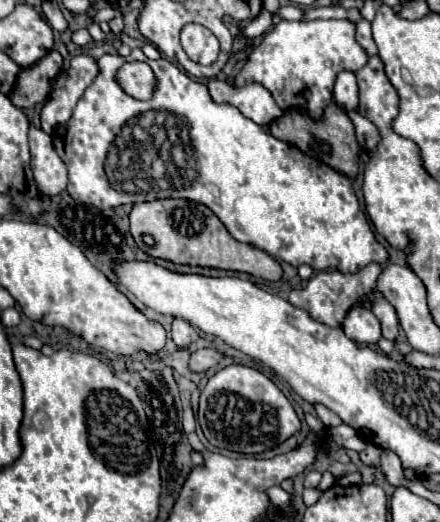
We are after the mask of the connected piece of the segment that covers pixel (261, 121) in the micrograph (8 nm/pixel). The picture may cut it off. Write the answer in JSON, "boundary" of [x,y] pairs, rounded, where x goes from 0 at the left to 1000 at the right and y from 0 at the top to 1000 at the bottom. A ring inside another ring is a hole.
{"boundary":[[[475,157],[475,176],[489,195],[520,195],[552,215],[552,222],[570,226],[589,241],[611,241],[620,230],[643,222],[643,211],[625,199],[625,188],[593,161],[557,161],[534,169],[516,157]]]}

